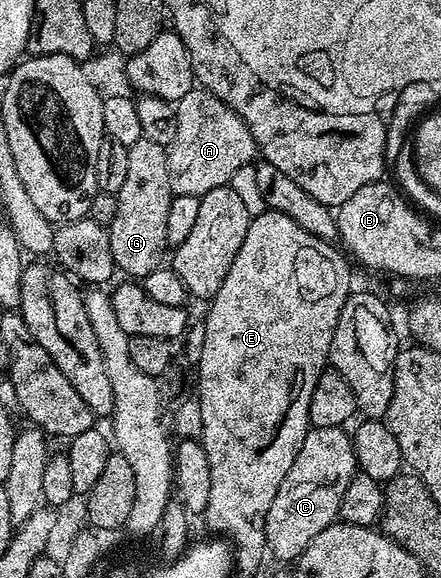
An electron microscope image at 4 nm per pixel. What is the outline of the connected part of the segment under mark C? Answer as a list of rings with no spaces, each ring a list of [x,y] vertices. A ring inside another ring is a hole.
[[[309,427],[298,458],[286,470],[286,478],[282,478],[282,486],[278,486],[278,494],[274,494],[274,503],[266,514],[266,538],[271,555],[295,562],[317,534],[337,523],[342,494],[346,494],[346,486],[350,486],[358,471],[352,439],[344,428]]]

